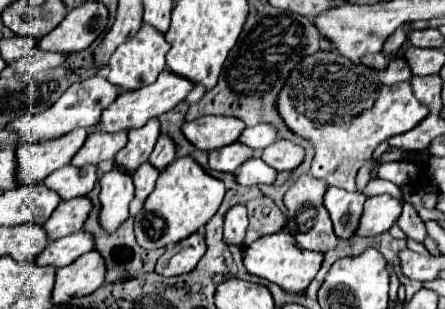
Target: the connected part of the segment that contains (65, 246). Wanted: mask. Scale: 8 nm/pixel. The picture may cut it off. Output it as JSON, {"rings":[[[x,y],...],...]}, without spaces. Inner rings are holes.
{"rings":[[[82,230],[70,236],[64,236],[56,242],[48,242],[48,246],[44,248],[44,252],[36,258],[36,264],[46,266],[52,264],[56,268],[60,266],[68,266],[70,262],[74,262],[78,256],[86,254],[92,250],[92,234],[84,234]]]}

